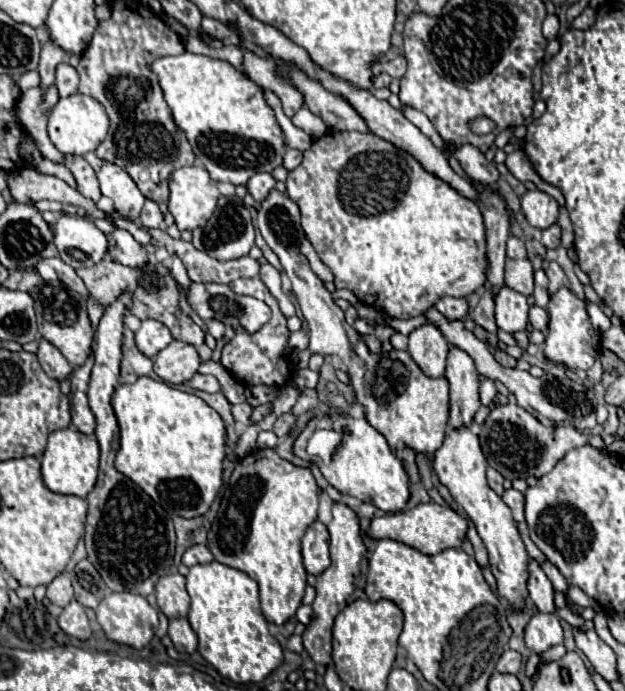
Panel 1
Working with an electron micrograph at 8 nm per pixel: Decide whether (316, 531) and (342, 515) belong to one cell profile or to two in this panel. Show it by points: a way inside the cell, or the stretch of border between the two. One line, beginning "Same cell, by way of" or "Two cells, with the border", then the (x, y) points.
Two cells, with the border (317, 576), (321, 574), (321, 572), (324, 572), (331, 565), (329, 552), (330, 534), (327, 530), (327, 527)

